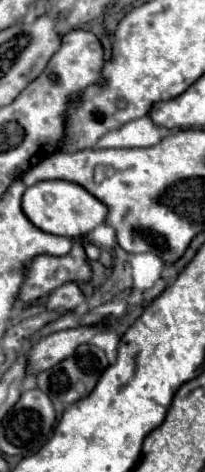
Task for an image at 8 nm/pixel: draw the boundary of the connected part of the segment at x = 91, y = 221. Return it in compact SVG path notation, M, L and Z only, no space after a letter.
M40 181L32 187L26 189L26 199L22 197L22 211L34 223L34 227L50 233L50 235L60 235L60 237L84 237L90 233L94 227L106 221L108 207L88 193L82 185L72 183L72 181Z

